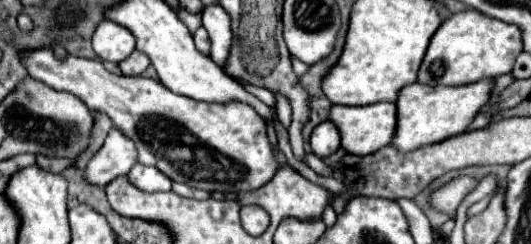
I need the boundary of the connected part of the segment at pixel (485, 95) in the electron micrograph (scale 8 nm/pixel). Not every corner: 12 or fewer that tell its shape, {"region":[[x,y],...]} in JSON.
{"region":[[494,79],[410,83],[394,145],[414,151],[464,133]]}

